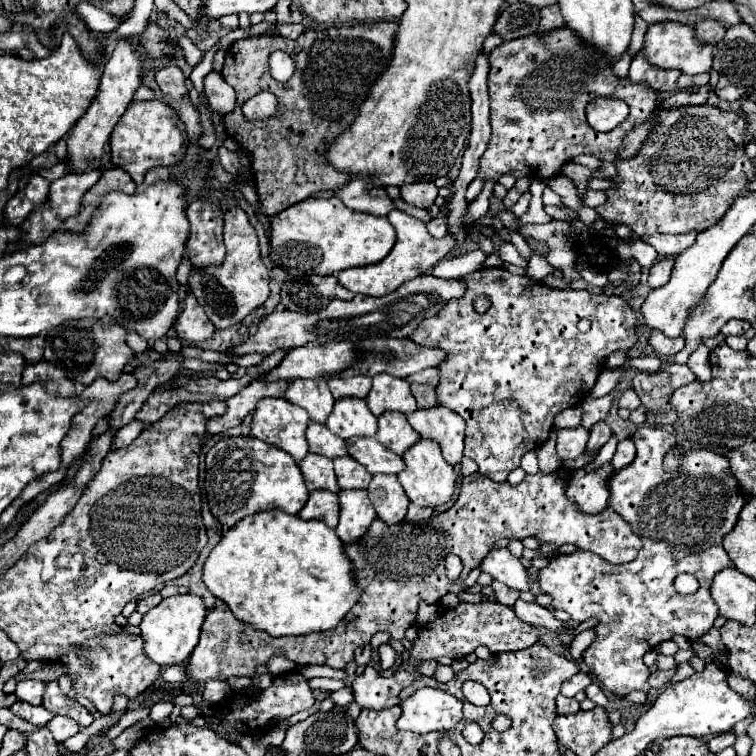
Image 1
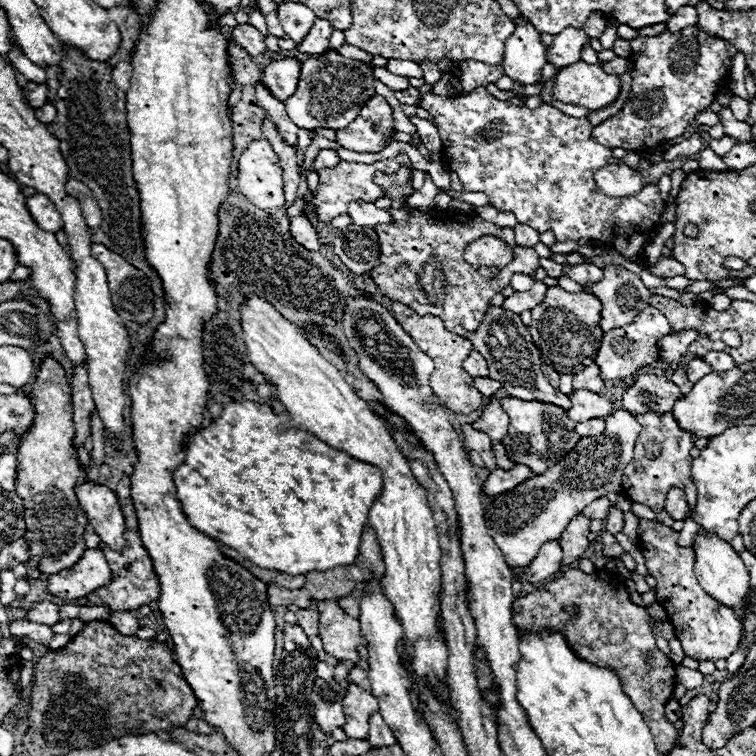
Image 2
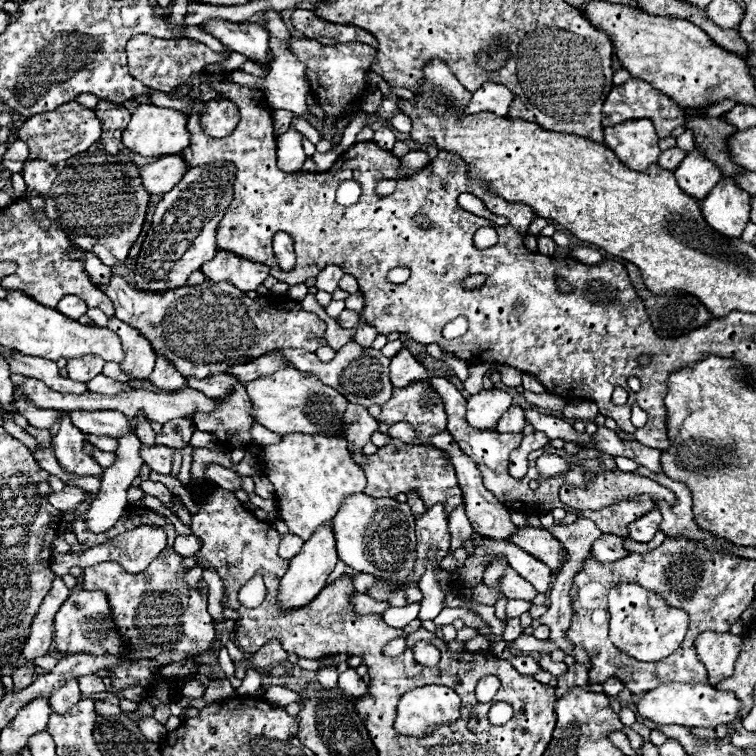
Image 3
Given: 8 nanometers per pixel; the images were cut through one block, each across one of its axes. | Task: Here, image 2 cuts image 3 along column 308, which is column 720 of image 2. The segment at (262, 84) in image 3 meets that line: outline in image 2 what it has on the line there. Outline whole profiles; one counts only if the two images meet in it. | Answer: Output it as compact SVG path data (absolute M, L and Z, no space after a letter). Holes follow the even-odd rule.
M724 106L722 112L720 112L720 120L722 120L722 126L724 126L724 132L726 136L738 140L738 142L744 142L746 138L750 138L750 126L746 122L738 122L734 120L734 116L730 114L730 108Z

